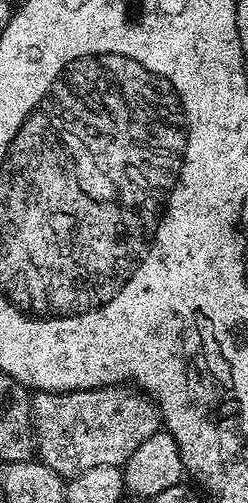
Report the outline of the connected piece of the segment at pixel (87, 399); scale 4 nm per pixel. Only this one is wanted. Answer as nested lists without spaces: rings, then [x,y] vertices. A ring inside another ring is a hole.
[[[127,384],[102,386],[96,390],[36,390],[31,394],[31,425],[37,439],[38,461],[56,470],[64,480],[79,478],[81,472],[89,472],[89,468],[105,468],[117,466],[122,468],[137,452],[137,447],[145,444],[149,436],[161,429],[158,405],[148,398],[142,390]]]

